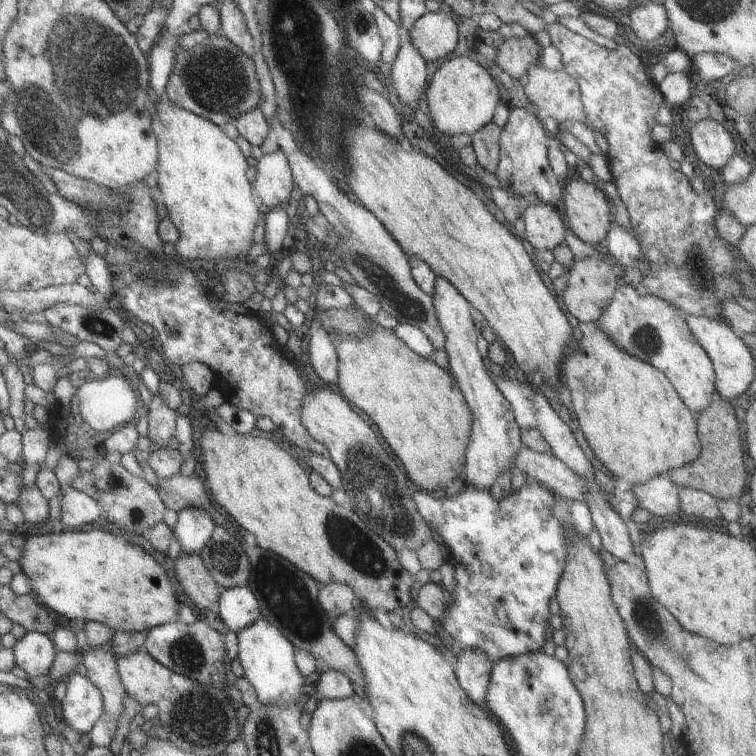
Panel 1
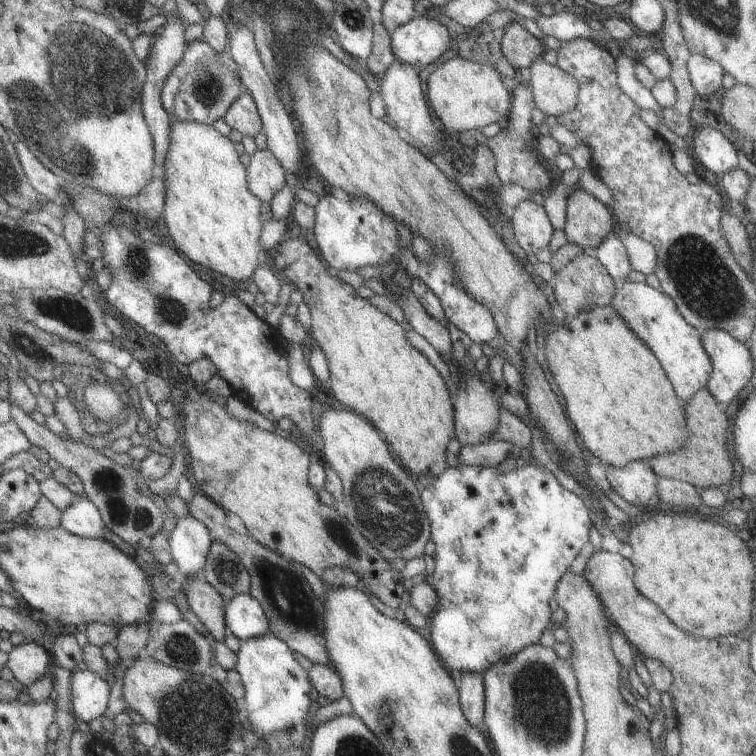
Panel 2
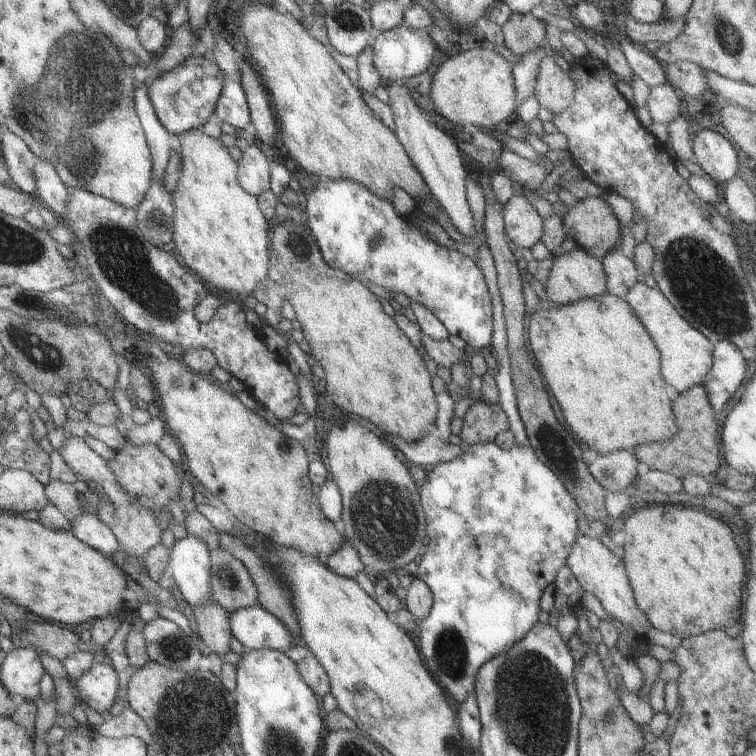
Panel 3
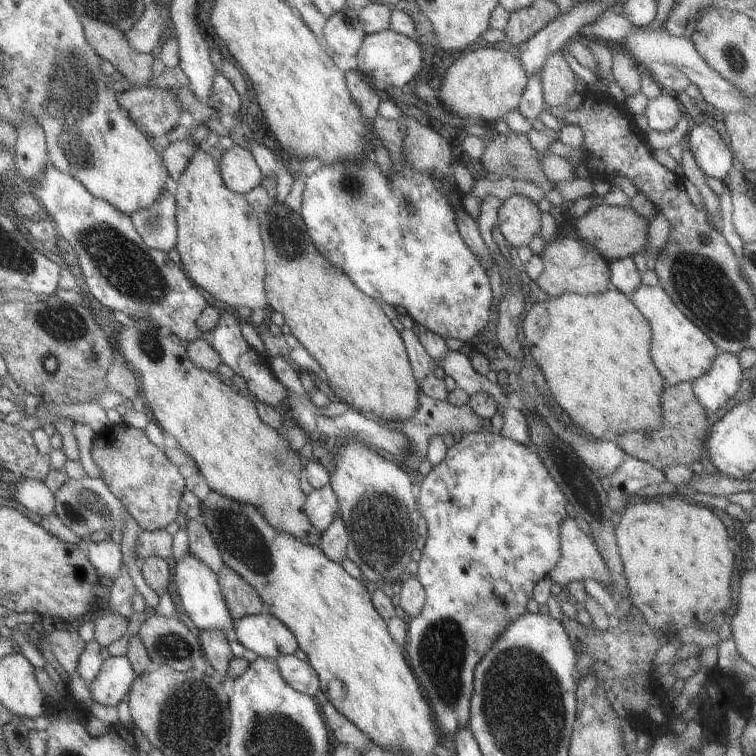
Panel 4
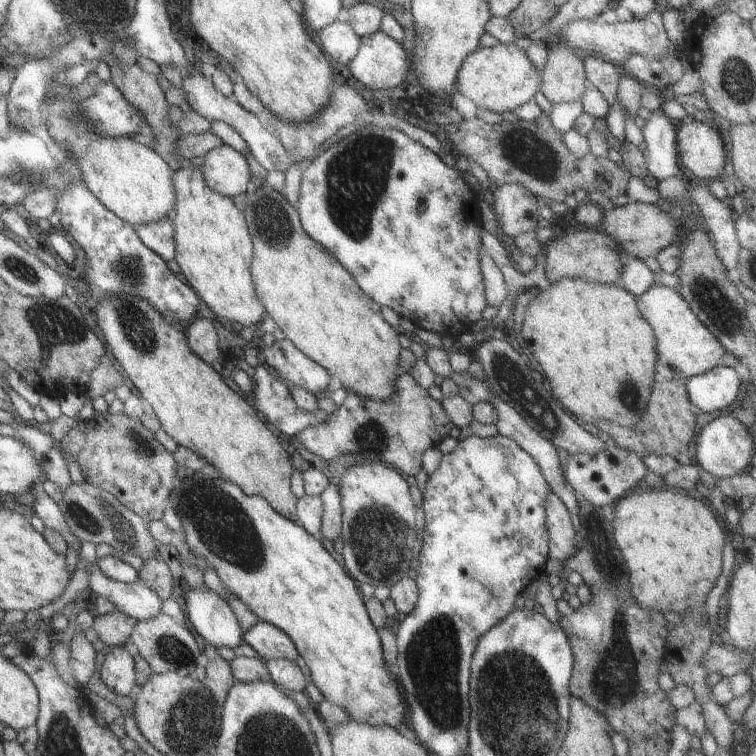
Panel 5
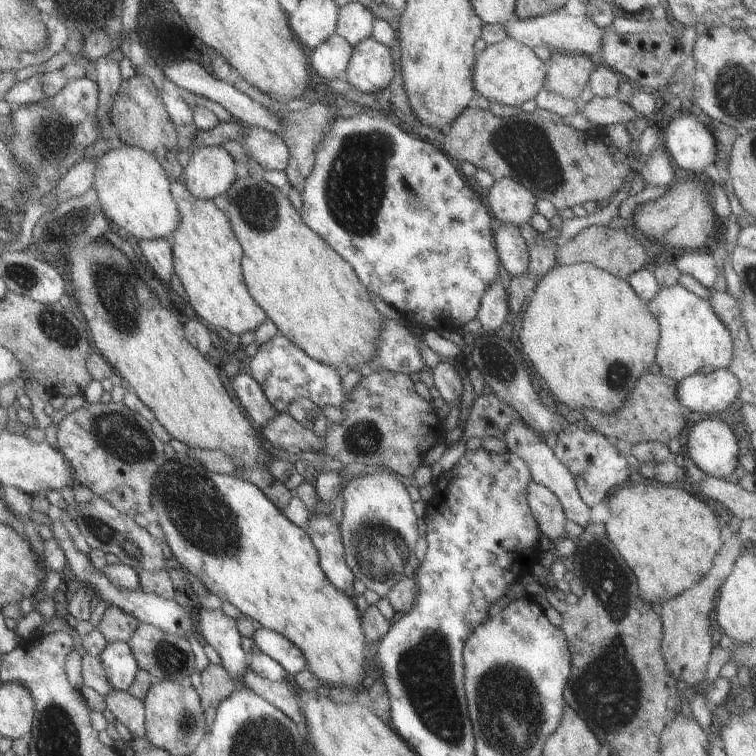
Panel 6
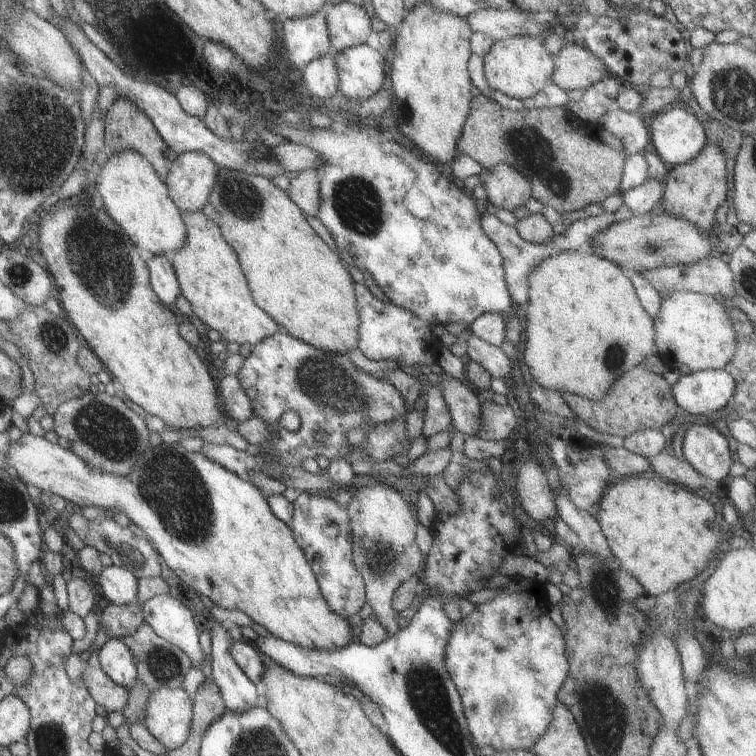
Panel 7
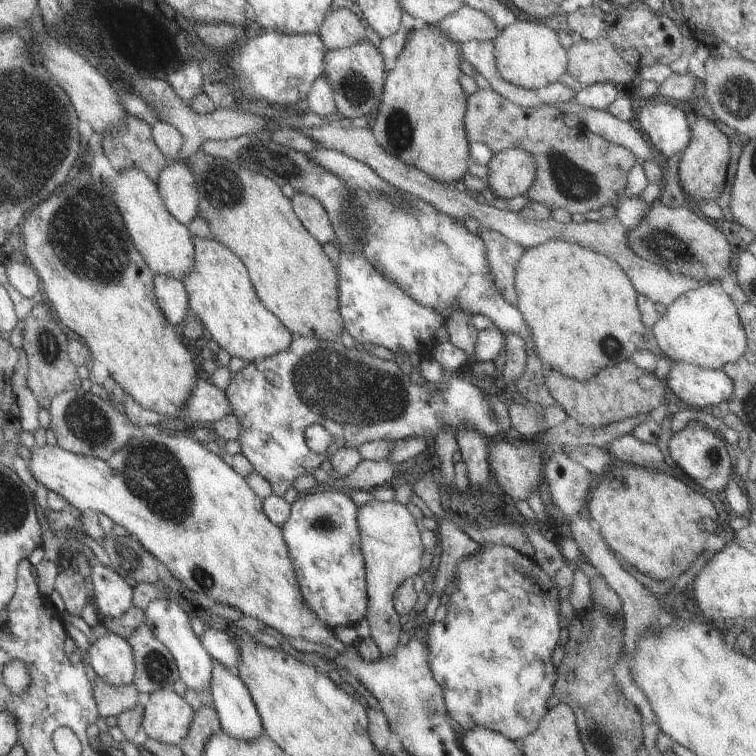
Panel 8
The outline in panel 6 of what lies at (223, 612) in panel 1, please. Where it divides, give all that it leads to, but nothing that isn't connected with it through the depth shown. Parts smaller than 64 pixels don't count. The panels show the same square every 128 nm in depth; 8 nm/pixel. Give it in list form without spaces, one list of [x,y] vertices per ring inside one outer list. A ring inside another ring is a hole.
[[[257,626],[251,636],[255,651],[277,662],[289,676],[306,668],[301,651],[278,632]]]

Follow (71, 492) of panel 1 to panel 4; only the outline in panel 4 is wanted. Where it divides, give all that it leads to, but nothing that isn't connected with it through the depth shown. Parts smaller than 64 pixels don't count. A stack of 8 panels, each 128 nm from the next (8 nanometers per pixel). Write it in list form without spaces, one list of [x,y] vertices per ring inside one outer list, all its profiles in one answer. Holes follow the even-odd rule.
[[[110,538],[93,542],[87,539],[84,542],[87,548],[87,558],[98,576],[116,577],[122,564],[119,545],[113,543]]]

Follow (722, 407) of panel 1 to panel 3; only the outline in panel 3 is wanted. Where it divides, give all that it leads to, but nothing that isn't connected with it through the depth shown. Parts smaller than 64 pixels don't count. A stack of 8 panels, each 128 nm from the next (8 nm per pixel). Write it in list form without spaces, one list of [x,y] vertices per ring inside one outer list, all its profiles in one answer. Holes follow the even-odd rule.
[[[702,385],[691,386],[679,392],[670,401],[673,420],[677,432],[669,440],[645,442],[633,446],[632,452],[639,466],[671,474],[674,478],[683,478],[685,474],[697,474],[703,479],[713,477],[719,468],[719,434],[715,413],[711,410]]]

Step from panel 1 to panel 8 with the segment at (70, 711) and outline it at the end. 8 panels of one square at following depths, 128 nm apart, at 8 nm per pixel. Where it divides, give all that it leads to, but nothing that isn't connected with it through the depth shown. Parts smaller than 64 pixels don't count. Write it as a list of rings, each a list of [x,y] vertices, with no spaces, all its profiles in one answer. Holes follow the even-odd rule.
[[[108,633],[89,646],[87,662],[96,676],[113,686],[131,685],[134,662],[129,644],[124,638]]]

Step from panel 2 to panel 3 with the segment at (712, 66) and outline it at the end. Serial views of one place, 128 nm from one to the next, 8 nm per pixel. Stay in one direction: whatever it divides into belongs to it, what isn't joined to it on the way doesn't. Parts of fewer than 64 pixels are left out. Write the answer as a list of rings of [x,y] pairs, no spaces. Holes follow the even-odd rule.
[[[673,61],[663,65],[666,80],[681,97],[699,97],[708,88],[704,70],[691,61]]]

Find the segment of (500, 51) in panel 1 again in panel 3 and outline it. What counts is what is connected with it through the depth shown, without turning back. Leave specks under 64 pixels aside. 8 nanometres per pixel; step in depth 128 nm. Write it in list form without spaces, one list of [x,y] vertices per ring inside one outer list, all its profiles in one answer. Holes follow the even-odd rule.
[[[531,12],[512,13],[501,27],[504,47],[513,55],[521,56],[537,46],[545,44],[547,33],[551,31],[542,18],[535,18]]]

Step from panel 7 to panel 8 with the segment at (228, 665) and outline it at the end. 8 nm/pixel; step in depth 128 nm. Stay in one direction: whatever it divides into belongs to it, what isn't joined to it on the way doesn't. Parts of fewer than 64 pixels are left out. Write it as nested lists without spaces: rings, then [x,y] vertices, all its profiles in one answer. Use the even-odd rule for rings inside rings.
[[[215,659],[212,660],[209,678],[211,706],[218,716],[220,730],[236,739],[254,739],[262,732],[262,728],[253,699],[243,681]]]

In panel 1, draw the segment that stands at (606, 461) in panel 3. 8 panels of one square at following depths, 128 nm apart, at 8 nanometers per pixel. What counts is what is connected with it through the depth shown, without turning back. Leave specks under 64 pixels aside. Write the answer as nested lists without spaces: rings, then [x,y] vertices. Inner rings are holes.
[[[665,473],[651,477],[647,482],[631,485],[632,493],[637,497],[638,506],[651,514],[683,517],[678,503],[678,488]]]

